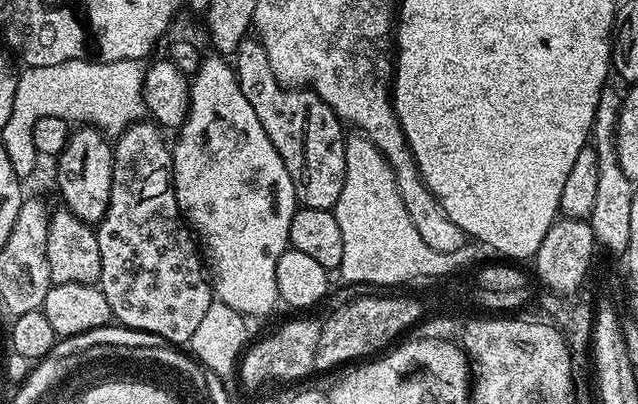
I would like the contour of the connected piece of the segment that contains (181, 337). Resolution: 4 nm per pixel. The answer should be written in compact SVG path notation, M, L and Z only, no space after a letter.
M142 119L121 132L113 145L111 199L107 215L95 229L101 260L99 288L111 307L113 317L120 324L143 332L154 332L170 346L181 347L195 335L203 315L207 315L207 307L211 307L215 300L215 294L198 242L177 206L173 190L173 154L161 136L162 130L152 120Z

